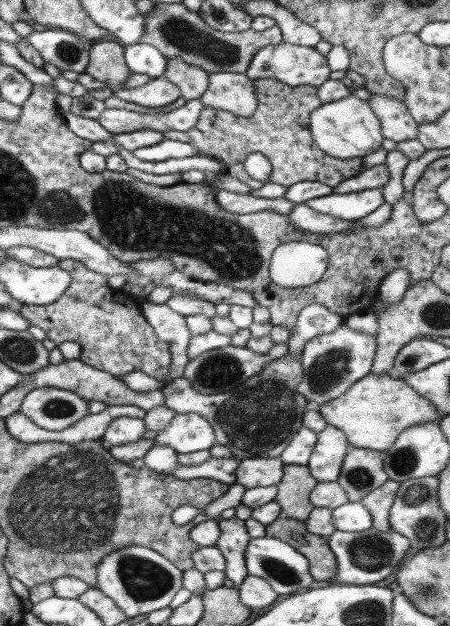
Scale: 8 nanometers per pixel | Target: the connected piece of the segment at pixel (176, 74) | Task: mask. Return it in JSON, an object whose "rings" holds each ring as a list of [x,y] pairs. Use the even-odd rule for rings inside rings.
{"rings":[[[180,58],[168,59],[164,77],[180,88],[185,102],[199,99],[209,84],[208,72],[183,62]]]}

